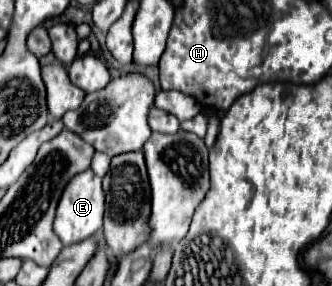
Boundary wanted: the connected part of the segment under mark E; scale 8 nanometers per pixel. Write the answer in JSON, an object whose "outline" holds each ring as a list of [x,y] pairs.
{"outline":[[[89,168],[87,172],[81,172],[81,176],[73,176],[63,190],[63,196],[59,200],[57,216],[55,216],[55,234],[61,238],[65,246],[81,242],[95,232],[101,230],[103,226],[103,212],[105,212],[105,196],[101,190],[101,178],[93,174]]]}

